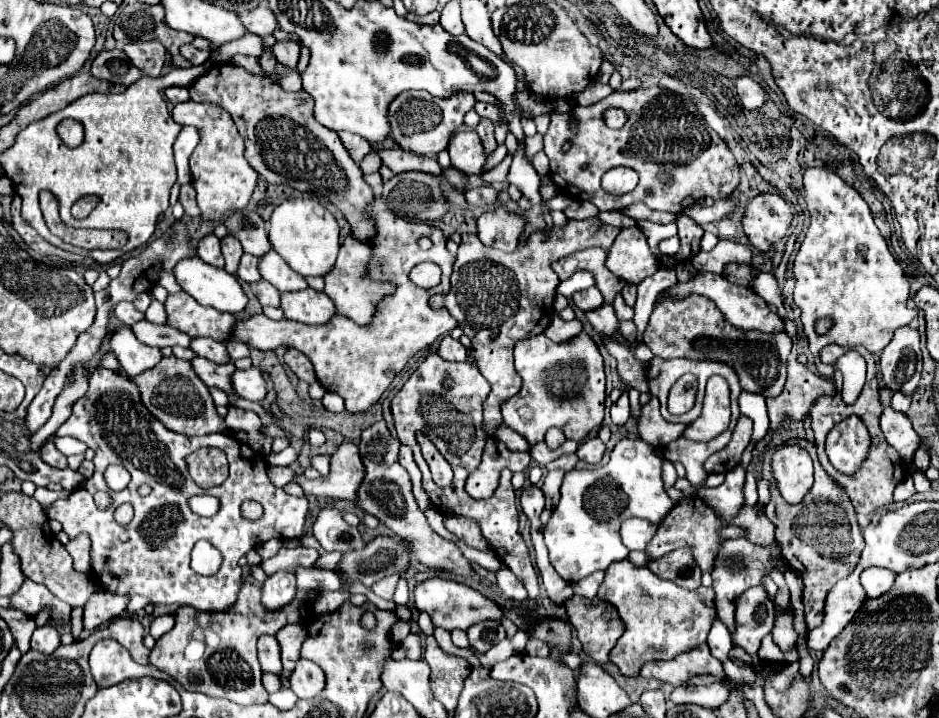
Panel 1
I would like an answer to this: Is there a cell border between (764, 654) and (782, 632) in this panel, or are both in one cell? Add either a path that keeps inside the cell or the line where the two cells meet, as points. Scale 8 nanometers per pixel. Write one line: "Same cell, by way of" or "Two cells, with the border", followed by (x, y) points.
Two cells, with the border (771, 634), (775, 643), (783, 651), (790, 651), (796, 646)

